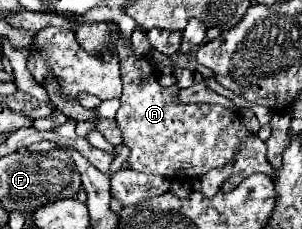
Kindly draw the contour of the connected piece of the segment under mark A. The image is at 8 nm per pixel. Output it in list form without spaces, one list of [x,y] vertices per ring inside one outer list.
[[[91,23],[75,29],[77,39],[83,49],[89,53],[97,53],[103,59],[111,59],[111,55],[119,57],[121,77],[123,77],[123,95],[121,109],[117,111],[117,125],[123,133],[123,141],[129,145],[129,167],[141,173],[163,175],[169,179],[195,179],[211,169],[225,167],[231,159],[235,159],[231,177],[223,183],[223,191],[231,191],[239,181],[253,173],[265,173],[275,177],[275,169],[265,159],[265,143],[259,137],[247,133],[241,117],[225,109],[221,105],[177,105],[177,87],[161,87],[155,73],[149,71],[149,59],[137,57],[131,51],[131,43],[119,37],[119,43],[109,49],[111,33],[117,33],[113,23]]]

